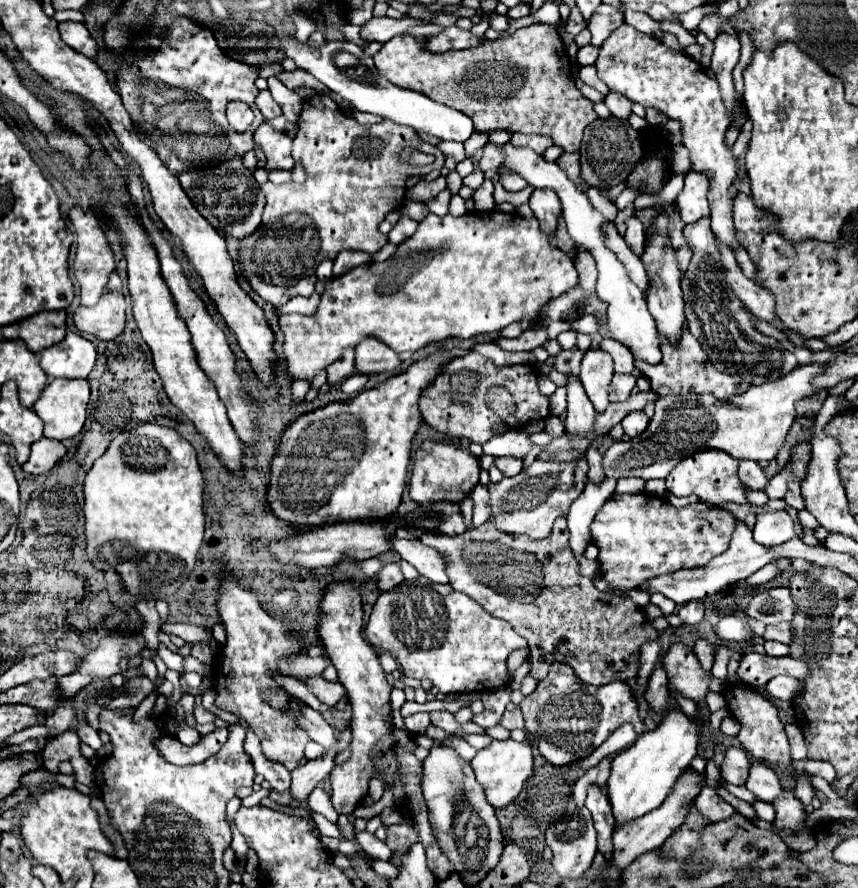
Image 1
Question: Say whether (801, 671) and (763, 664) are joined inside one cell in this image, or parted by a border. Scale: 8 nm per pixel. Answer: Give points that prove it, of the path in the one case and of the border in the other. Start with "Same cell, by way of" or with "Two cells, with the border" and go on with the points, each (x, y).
Same cell, by way of (782, 664)

